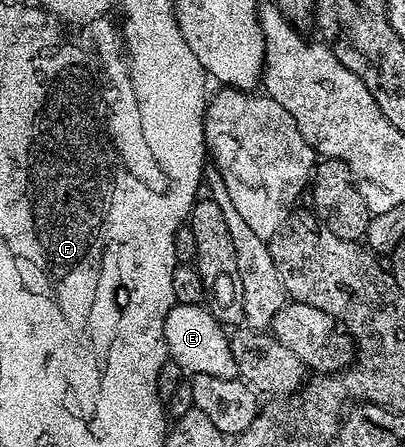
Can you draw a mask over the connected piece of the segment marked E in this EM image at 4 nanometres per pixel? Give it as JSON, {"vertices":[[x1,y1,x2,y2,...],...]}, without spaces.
{"vertices":[[177,303,166,314,164,338,167,356,188,375,208,375,224,380,237,378,238,366,232,357,229,336,223,324,203,304]]}

